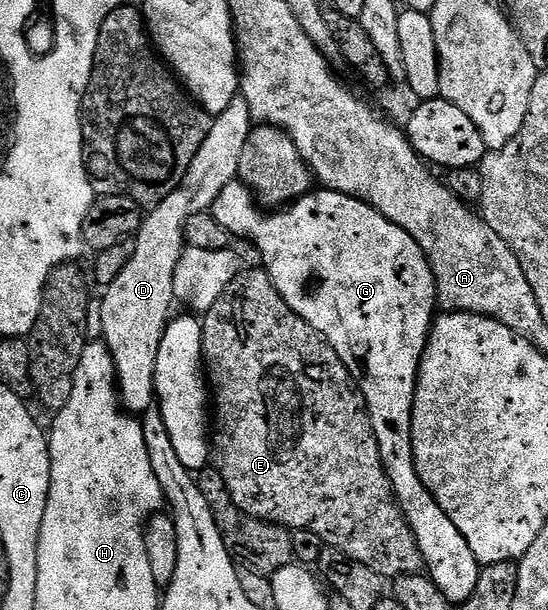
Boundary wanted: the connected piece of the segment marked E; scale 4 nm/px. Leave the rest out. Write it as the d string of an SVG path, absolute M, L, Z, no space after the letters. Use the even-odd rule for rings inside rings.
M262 267L256 269L244 268L229 283L229 287L213 303L213 307L202 318L203 322L203 364L205 376L209 382L210 392L213 394L213 429L219 434L210 438L213 450L213 465L219 470L221 479L225 479L225 487L233 499L235 506L245 515L256 517L262 521L272 521L275 525L283 525L289 530L313 531L317 539L321 539L328 549L335 549L357 563L365 563L374 573L384 579L394 579L423 573L425 566L423 556L417 547L417 539L405 519L405 515L395 502L395 492L391 489L391 480L387 478L385 467L381 463L377 435L371 426L371 417L367 413L367 403L363 400L363 393L355 383L355 378L345 367L337 351L301 315L297 315L281 299L277 287L273 287L273 279L269 279L267 270Z

